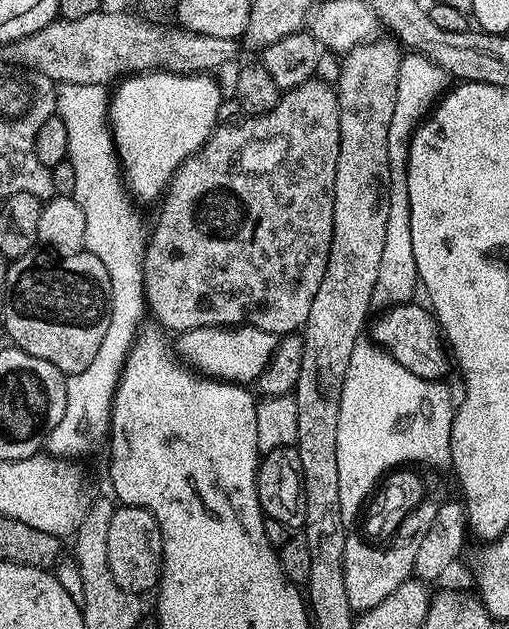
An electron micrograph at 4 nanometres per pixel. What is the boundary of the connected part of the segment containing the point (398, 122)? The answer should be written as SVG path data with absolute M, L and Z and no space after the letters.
M418 52L402 55L399 66L399 90L395 98L395 114L391 114L391 130L387 130L389 163L393 165L393 185L389 188L387 242L383 246L383 262L379 262L379 276L373 291L374 305L408 304L414 299L413 291L418 291L415 250L411 250L411 214L405 181L405 159L409 157L409 137L413 135L414 128L445 95L450 84L450 77L445 75L445 71L426 56L421 56Z

